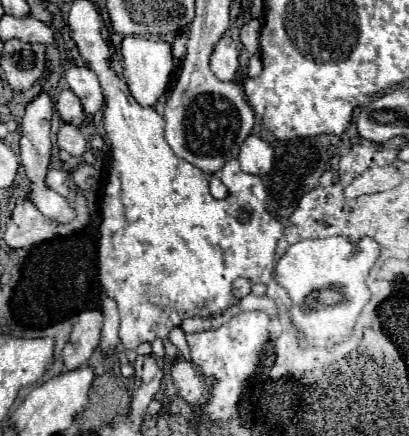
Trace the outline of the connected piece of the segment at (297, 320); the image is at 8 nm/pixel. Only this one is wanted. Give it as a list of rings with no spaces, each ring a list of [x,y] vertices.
[[[284,230],[276,242],[274,280],[286,288],[292,300],[304,300],[304,302],[296,302],[290,310],[294,326],[304,334],[300,344],[332,346],[340,342],[352,332],[362,306],[370,300],[366,276],[370,272],[370,266],[376,262],[380,254],[378,244],[372,238],[362,238],[358,242],[358,252],[356,252],[356,244],[348,242],[348,238],[330,236],[322,240],[302,240],[292,244],[290,248],[289,246],[284,248],[284,244],[280,244],[282,238],[284,238]]]

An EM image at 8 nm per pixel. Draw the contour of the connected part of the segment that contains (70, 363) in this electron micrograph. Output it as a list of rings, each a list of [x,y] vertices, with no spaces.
[[[88,310],[78,316],[70,340],[62,350],[62,362],[66,370],[80,368],[90,360],[92,352],[100,342],[100,328],[102,328],[102,312]]]

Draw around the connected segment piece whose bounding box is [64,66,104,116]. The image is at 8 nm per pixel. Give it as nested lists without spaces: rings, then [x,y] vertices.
[[[82,66],[82,68],[68,70],[64,78],[66,78],[70,90],[74,90],[74,94],[80,98],[84,114],[94,116],[104,104],[104,96],[102,96],[98,76],[92,70],[88,70],[86,66]]]

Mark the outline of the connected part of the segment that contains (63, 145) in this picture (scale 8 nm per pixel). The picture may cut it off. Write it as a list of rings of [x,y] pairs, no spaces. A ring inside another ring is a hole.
[[[64,124],[58,130],[58,146],[60,150],[66,150],[70,156],[82,156],[86,152],[86,138],[82,136],[80,128]]]

